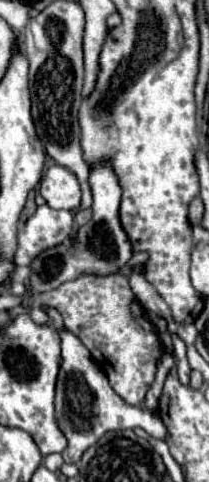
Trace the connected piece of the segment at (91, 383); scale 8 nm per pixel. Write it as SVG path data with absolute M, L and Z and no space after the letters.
M69 330L61 332L61 358L63 360L61 360L59 380L57 380L57 394L55 394L55 416L69 442L63 452L65 462L69 462L69 464L77 462L81 458L81 454L89 446L93 446L107 430L127 430L127 428L141 426L153 438L163 440L167 436L163 422L153 412L149 412L141 406L123 404L123 400L109 386L107 376L93 362L89 350Z

